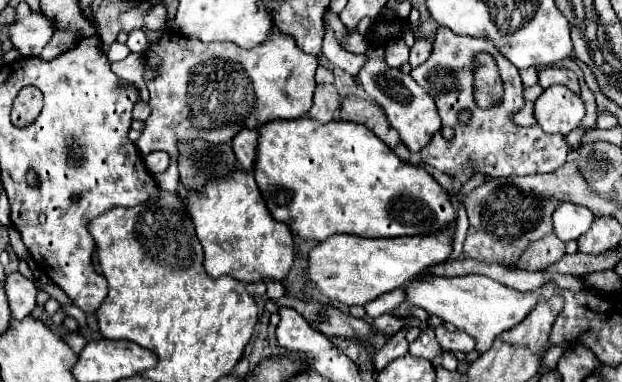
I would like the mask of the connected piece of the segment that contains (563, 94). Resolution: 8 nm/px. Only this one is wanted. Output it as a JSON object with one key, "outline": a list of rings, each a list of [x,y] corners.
{"outline":[[[553,85],[537,97],[535,115],[545,133],[569,135],[575,127],[579,127],[585,115],[585,105],[581,97],[567,87]]]}

